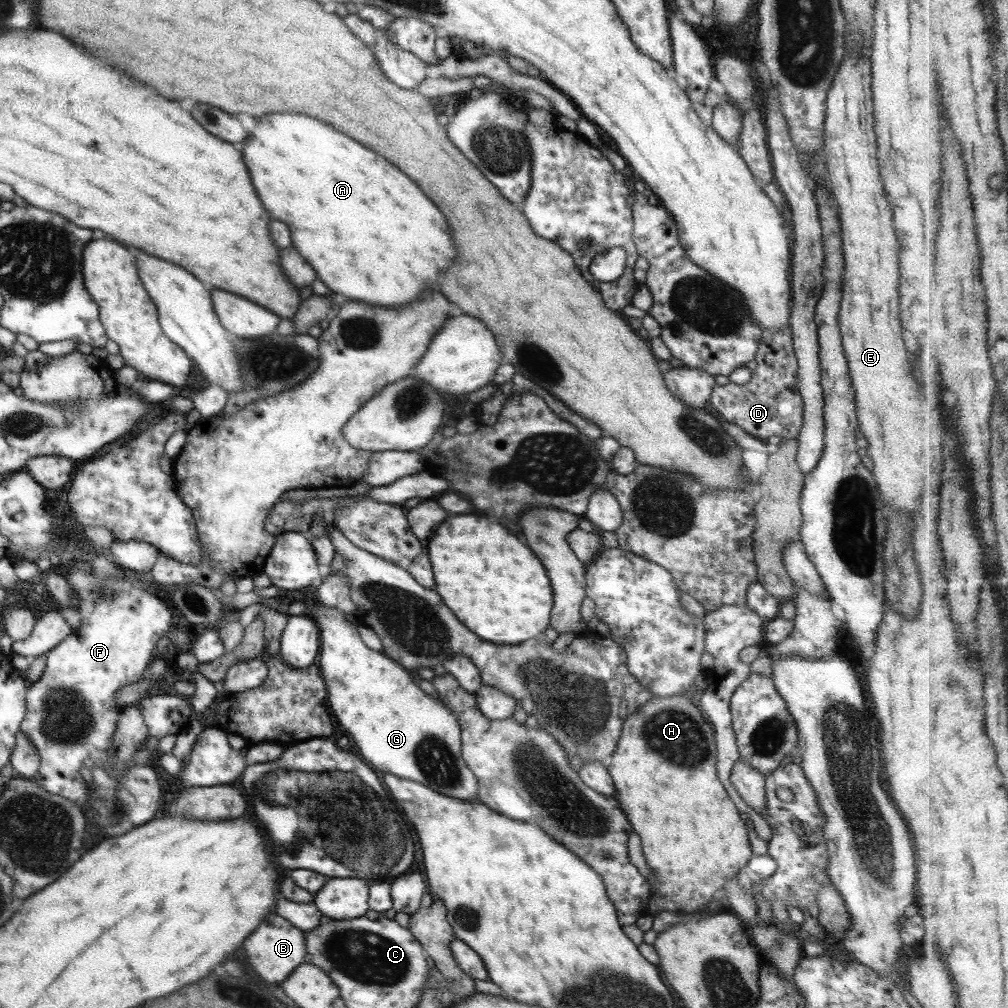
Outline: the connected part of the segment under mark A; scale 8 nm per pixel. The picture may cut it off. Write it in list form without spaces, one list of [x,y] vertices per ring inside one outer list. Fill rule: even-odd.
[[[303,114],[261,116],[249,138],[253,140],[243,141],[240,153],[265,212],[273,220],[287,224],[293,248],[307,260],[329,292],[339,299],[398,307],[412,303],[425,291],[437,291],[437,274],[453,258],[449,232],[439,210],[405,174],[355,140],[335,132],[329,124]]]

